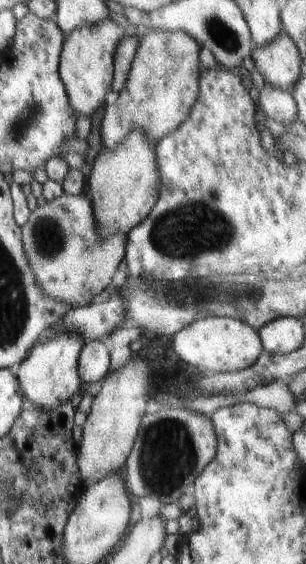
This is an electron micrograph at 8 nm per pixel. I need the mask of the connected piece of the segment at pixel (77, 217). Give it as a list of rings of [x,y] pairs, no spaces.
[[[62,194],[31,210],[28,221],[21,227],[21,235],[26,262],[37,288],[47,298],[72,308],[89,306],[104,298],[118,265],[125,259],[128,237],[121,233],[106,240],[99,237],[87,194]]]

